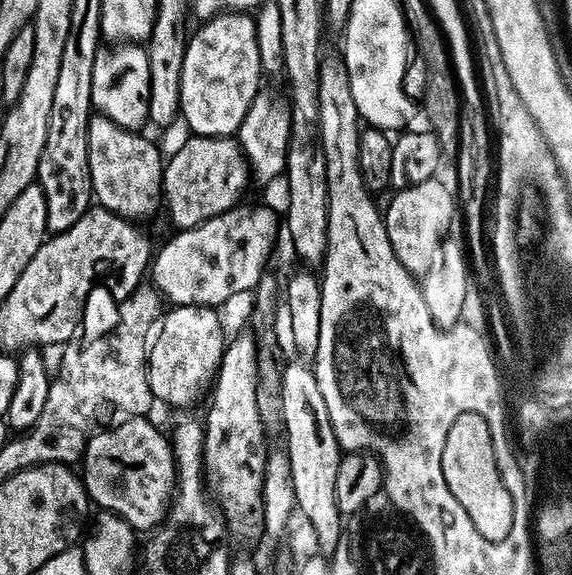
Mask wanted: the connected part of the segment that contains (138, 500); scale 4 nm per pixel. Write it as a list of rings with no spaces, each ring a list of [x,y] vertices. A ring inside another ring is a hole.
[[[127,417],[107,428],[95,431],[84,448],[84,488],[101,511],[118,515],[136,532],[149,533],[167,516],[175,493],[176,460],[171,441],[147,417]]]

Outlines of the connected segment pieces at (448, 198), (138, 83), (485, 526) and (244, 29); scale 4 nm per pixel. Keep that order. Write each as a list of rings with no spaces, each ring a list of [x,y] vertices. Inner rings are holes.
[[[433,179],[411,184],[409,188],[400,191],[393,191],[391,196],[392,201],[389,202],[388,209],[385,207],[382,212],[386,234],[390,234],[390,246],[394,246],[398,262],[402,262],[402,266],[406,266],[408,272],[417,278],[423,278],[434,266],[434,262],[440,259],[440,250],[449,235],[448,227],[451,226],[452,219],[458,216],[457,197]]]
[[[136,42],[101,47],[94,58],[92,107],[99,115],[110,118],[110,122],[118,122],[123,128],[140,130],[143,124],[149,123],[150,58],[147,47]]]
[[[462,414],[450,426],[443,447],[442,470],[446,486],[453,491],[454,498],[461,503],[466,514],[473,519],[474,526],[483,533],[487,541],[504,541],[518,514],[514,510],[511,493],[503,482],[492,448],[488,424],[478,414]]]
[[[229,12],[205,21],[196,34],[192,34],[182,62],[182,90],[180,91],[180,116],[188,123],[188,132],[197,136],[235,137],[242,126],[242,118],[250,110],[254,98],[261,95],[260,58],[256,21],[242,12]]]

